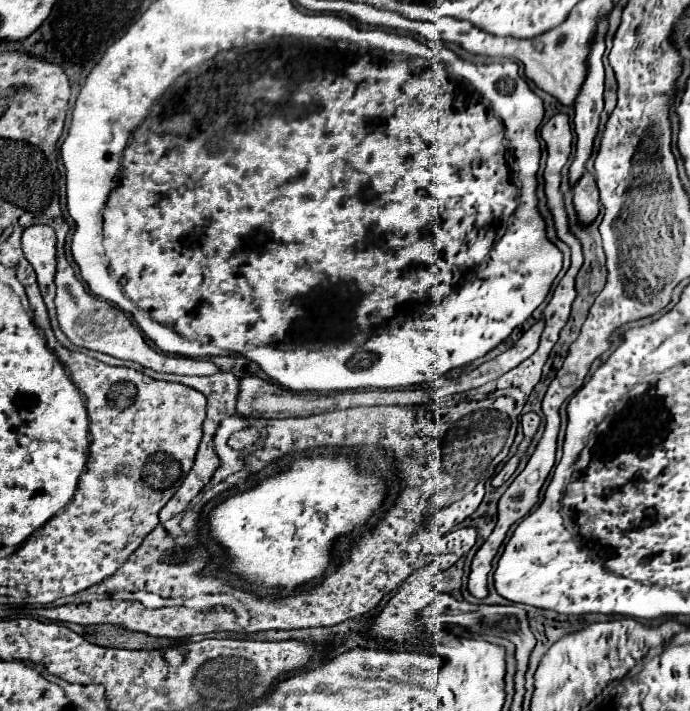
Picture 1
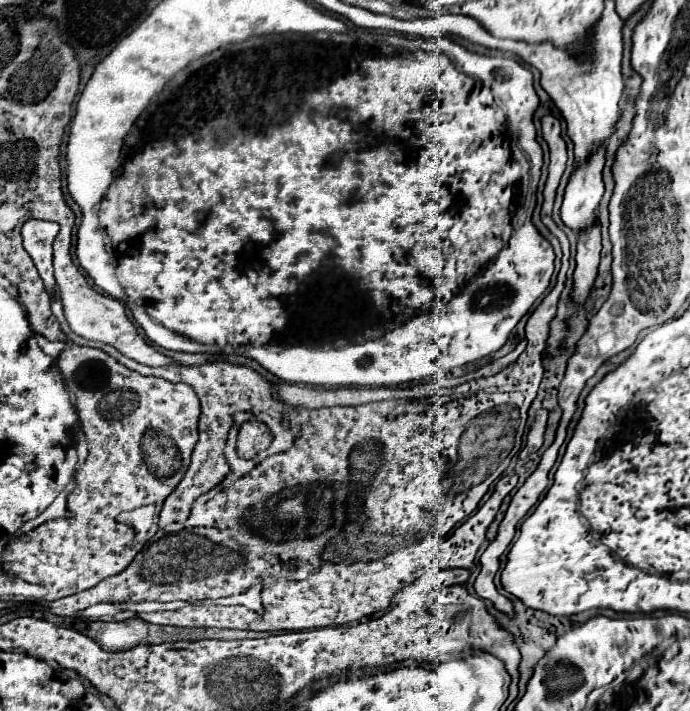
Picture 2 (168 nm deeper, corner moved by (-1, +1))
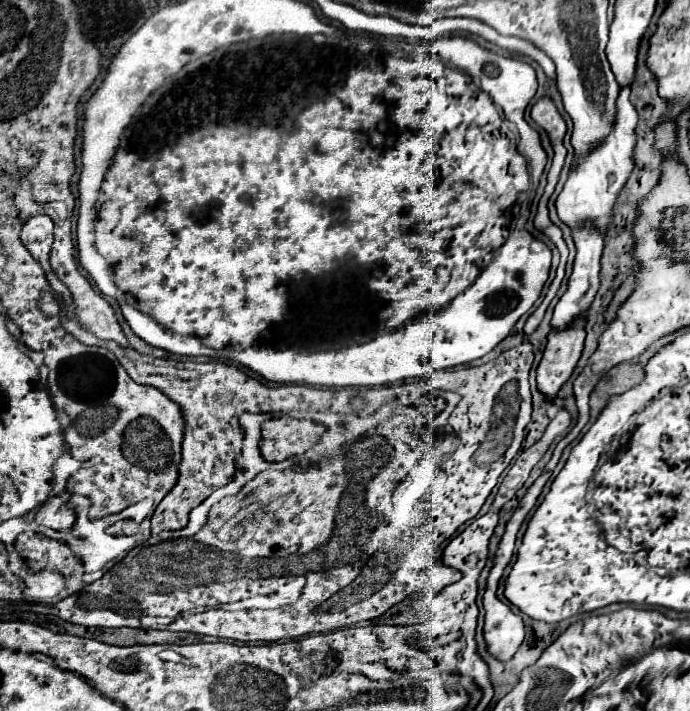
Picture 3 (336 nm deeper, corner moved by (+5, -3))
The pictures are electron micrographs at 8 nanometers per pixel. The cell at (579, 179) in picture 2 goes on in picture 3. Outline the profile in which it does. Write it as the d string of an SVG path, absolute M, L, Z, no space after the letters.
M582 227L582 229L574 229L572 231L574 243L576 243L576 261L574 261L574 271L572 277L568 281L568 291L560 297L560 303L554 309L554 317L552 317L552 329L554 331L562 331L568 325L572 325L576 319L584 319L590 311L590 305L600 289L600 255L602 255L602 237L596 233L594 227Z

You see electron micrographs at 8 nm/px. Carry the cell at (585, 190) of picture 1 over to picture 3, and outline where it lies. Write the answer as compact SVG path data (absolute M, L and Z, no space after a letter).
M574 321L568 329L562 333L550 333L548 345L544 351L544 357L538 365L538 391L552 401L560 387L570 379L570 375L576 369L576 363L582 355L584 347L584 323L586 321Z

